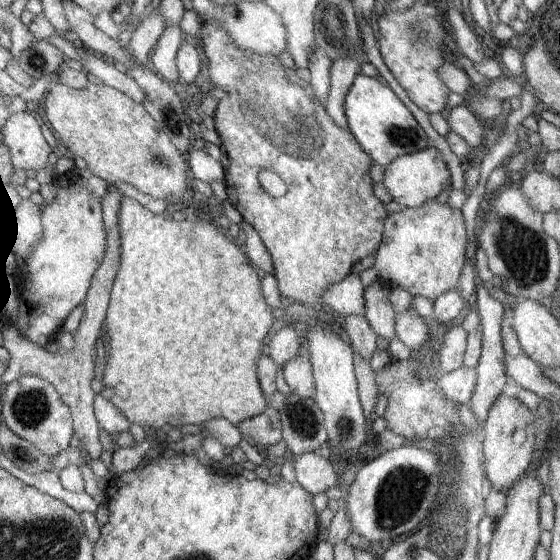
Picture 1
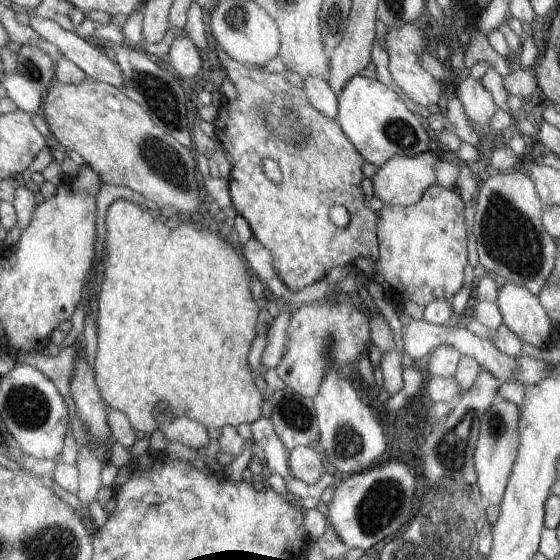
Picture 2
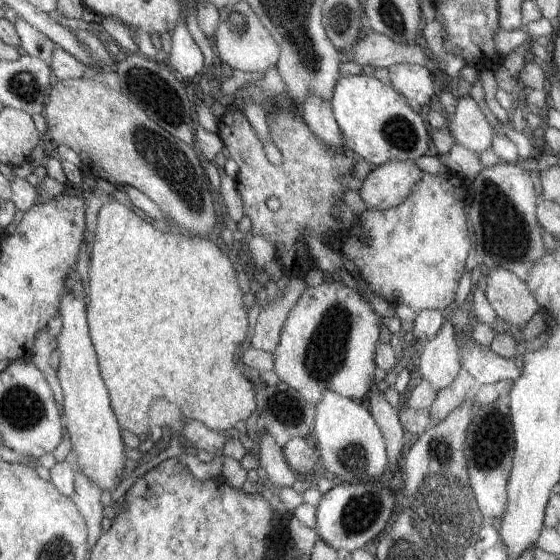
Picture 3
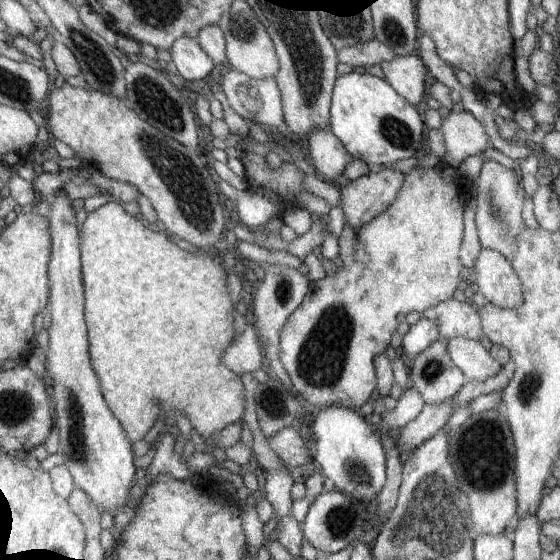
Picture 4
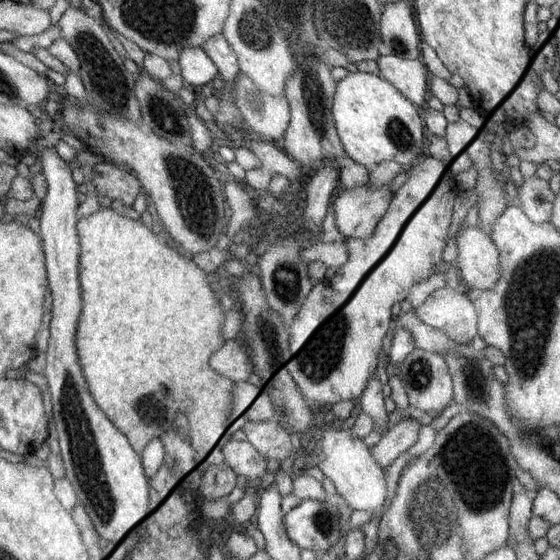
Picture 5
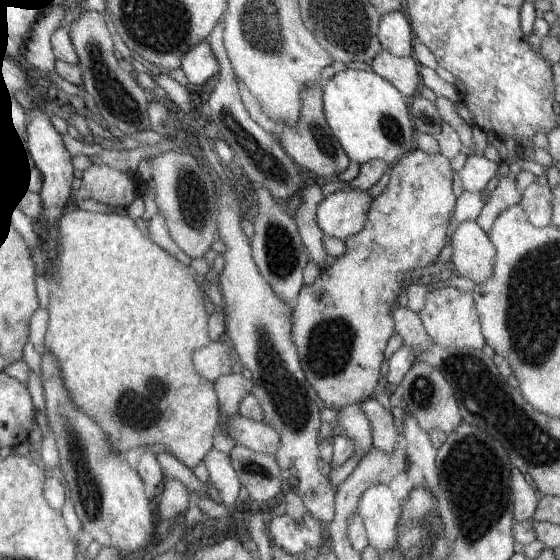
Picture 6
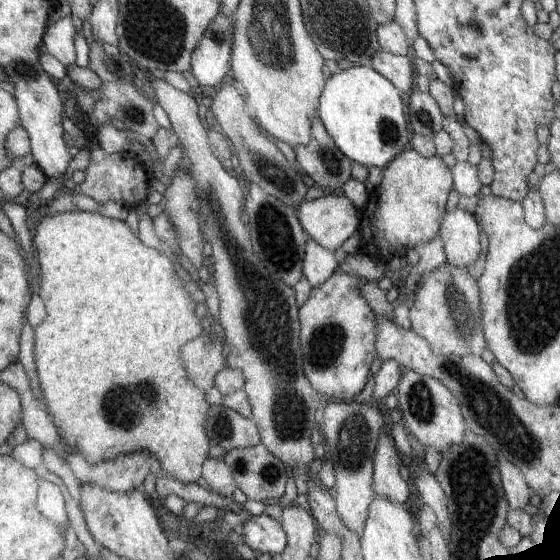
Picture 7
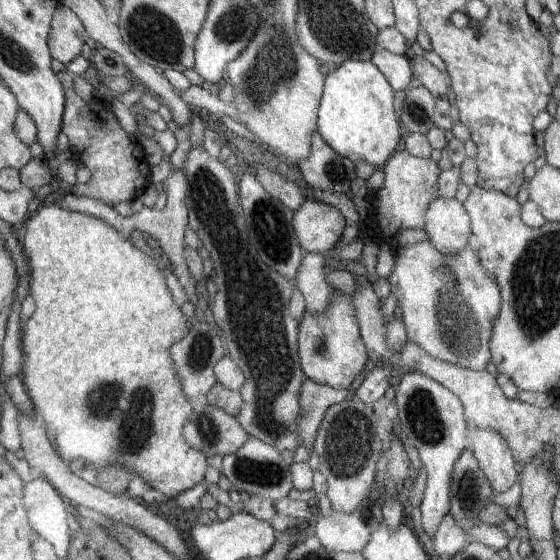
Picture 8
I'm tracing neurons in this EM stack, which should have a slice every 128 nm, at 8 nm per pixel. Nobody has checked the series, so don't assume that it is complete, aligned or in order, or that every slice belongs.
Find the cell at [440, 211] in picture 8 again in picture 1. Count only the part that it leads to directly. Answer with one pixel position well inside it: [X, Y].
[542, 338]

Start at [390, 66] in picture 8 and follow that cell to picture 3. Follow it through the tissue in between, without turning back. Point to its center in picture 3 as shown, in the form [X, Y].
[414, 81]

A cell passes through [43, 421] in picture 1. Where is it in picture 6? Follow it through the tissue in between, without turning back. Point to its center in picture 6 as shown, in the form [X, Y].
[5, 410]

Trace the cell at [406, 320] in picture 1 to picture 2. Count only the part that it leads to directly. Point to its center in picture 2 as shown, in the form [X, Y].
[419, 337]

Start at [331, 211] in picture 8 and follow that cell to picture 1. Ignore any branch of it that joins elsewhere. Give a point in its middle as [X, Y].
[413, 180]

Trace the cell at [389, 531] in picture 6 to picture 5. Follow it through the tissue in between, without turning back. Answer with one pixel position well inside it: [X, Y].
[347, 461]

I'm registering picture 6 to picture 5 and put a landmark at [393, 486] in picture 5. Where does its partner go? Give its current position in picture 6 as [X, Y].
[397, 490]

